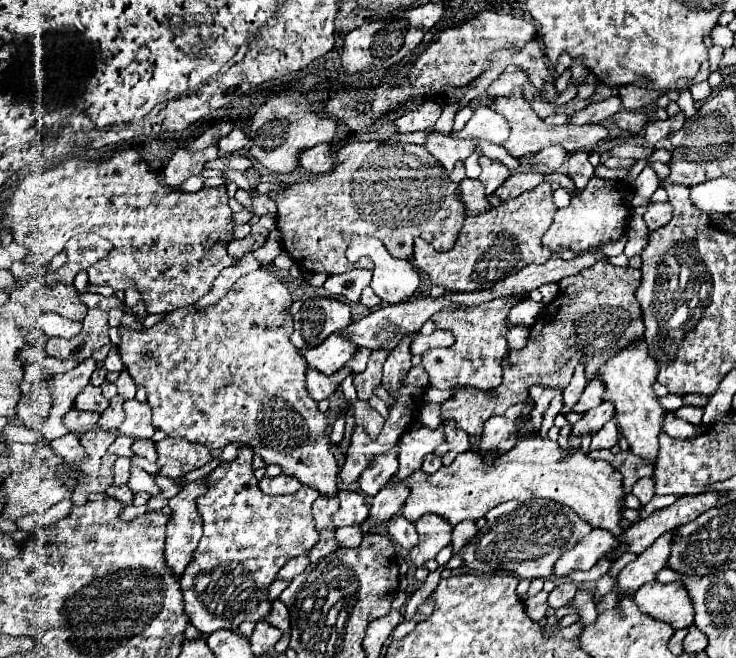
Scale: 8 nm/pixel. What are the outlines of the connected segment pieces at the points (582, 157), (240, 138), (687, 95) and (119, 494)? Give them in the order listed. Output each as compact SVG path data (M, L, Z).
M575 152L569 156L567 160L567 166L569 166L569 172L567 176L573 180L573 184L577 186L577 190L583 190L589 182L589 178L593 176L595 168L589 164L589 154L587 152Z
M235 128L231 134L227 134L225 138L221 138L217 142L217 148L225 154L233 154L233 152L239 152L243 150L245 146L249 146L249 136L241 130L241 128Z
M689 90L681 92L679 106L681 106L681 110L683 110L683 114L685 114L685 118L687 118L687 120L689 120L689 118L693 118L693 116L697 114L697 108L695 108L695 104L693 104L693 100L691 100L691 92L689 92Z
M123 484L123 486L111 486L107 490L115 500L123 502L123 504L133 504L133 492L129 488L129 484Z

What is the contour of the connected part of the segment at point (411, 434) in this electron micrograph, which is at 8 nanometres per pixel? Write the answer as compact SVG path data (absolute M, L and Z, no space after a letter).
M443 424L437 430L429 430L425 426L407 430L407 434L403 434L399 440L399 468L393 478L405 480L409 474L413 474L413 470L419 470L425 454L431 454L443 442Z

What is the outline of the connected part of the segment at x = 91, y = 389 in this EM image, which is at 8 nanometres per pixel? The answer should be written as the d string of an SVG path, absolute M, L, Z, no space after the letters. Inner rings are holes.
M87 384L87 386L79 392L79 396L75 398L73 408L85 410L85 412L101 412L101 414L103 414L103 412L109 408L109 400L103 398L101 388L95 388L95 386Z

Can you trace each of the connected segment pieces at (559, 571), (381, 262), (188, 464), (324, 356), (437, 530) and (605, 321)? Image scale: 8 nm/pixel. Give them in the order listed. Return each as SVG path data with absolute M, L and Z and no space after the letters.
M595 528L557 560L553 574L563 578L573 570L591 570L603 554L613 550L613 546L617 546L617 538L613 538L609 530Z
M355 236L347 250L349 260L367 256L375 262L371 288L387 304L409 300L421 284L417 268L409 260L393 258L385 246L373 236Z
M165 438L156 442L158 453L157 464L161 468L161 476L179 478L187 472L207 464L211 460L211 452L207 446L189 442L183 438Z
M335 332L319 346L309 350L299 350L299 352L307 360L309 368L331 376L345 366L345 362L355 354L355 350L357 346L353 346L353 342L349 342L347 338L341 338L341 334Z
M437 514L421 516L415 528L419 532L419 544L413 548L413 554L409 554L415 566L423 566L427 560L435 558L441 548L451 544L453 526Z
M595 262L591 268L581 270L575 276L567 276L559 282L557 298L543 308L537 322L531 326L529 344L515 352L511 350L503 362L503 382L497 390L481 392L469 386L457 388L455 396L441 404L443 418L453 418L467 434L481 434L483 424L517 402L529 400L527 388L533 384L565 388L577 362L585 362L587 380L597 376L597 366L617 354L625 342L643 336L641 306L635 298L635 290L641 284L641 272L635 268L613 266L611 262Z

